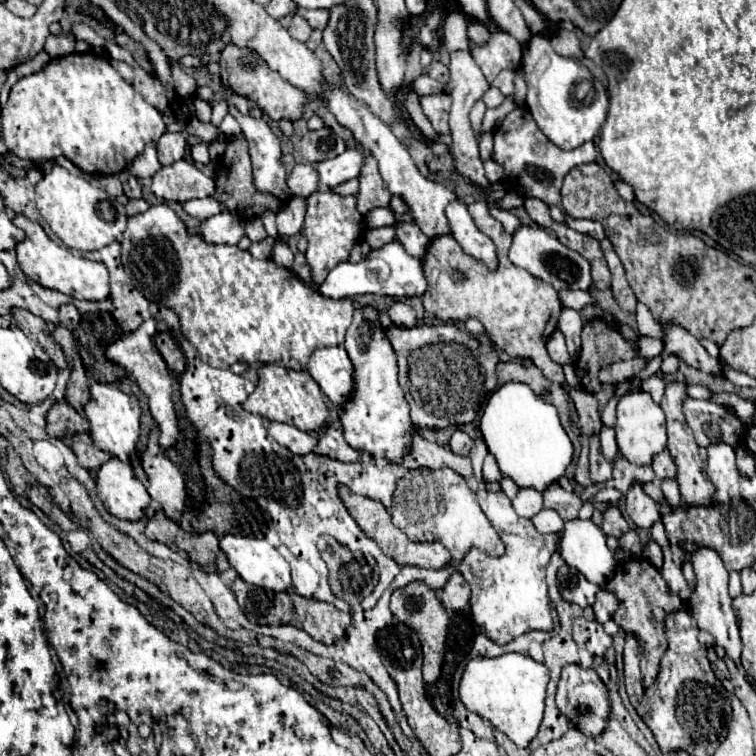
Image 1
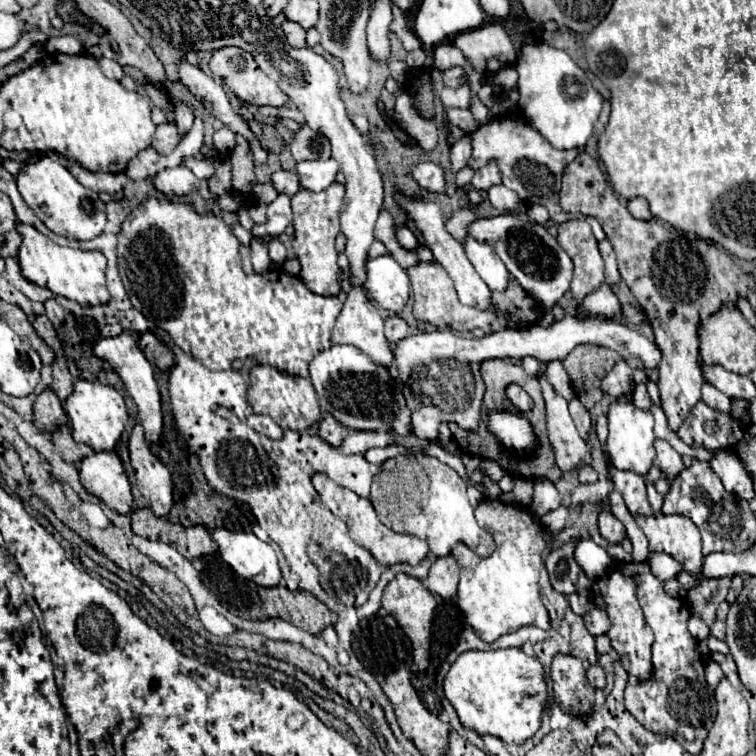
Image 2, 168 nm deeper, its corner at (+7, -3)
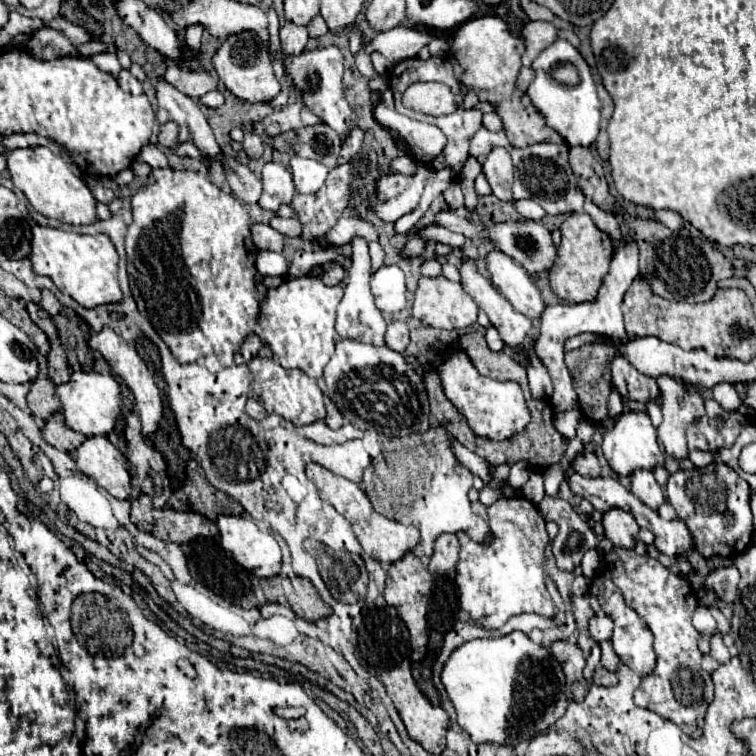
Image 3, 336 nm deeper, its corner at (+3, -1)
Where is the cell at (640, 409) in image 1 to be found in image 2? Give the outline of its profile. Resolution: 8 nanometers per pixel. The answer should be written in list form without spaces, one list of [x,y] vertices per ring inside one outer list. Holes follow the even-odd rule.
[[[617,400],[609,408],[609,436],[605,442],[605,454],[609,462],[617,470],[631,470],[637,474],[647,474],[653,458],[655,458],[655,448],[653,448],[653,416],[651,412],[643,412],[633,406],[631,400]]]

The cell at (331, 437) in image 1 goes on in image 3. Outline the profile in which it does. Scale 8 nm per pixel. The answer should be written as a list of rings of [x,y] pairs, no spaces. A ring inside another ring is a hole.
[[[325,398],[325,406],[327,406],[327,418],[325,418],[325,424],[333,430],[341,428],[343,426],[343,418],[339,414],[339,410],[333,406],[333,402],[329,402],[329,398]]]

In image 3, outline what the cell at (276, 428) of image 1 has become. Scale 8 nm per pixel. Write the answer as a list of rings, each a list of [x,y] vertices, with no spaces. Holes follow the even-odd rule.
[[[249,398],[245,412],[247,412],[253,420],[261,420],[261,418],[265,418],[265,414],[267,414],[267,412],[263,410],[263,406],[261,406],[257,400],[253,400],[253,398]]]

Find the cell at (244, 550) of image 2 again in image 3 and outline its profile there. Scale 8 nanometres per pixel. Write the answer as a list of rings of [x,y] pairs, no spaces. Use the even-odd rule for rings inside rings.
[[[221,516],[217,518],[221,546],[245,570],[259,578],[271,578],[281,572],[281,548],[269,532],[261,532],[251,520]]]

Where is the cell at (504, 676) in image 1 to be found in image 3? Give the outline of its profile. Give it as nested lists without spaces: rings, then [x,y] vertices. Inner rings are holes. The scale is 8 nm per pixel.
[[[511,632],[503,638],[471,640],[459,646],[447,660],[441,682],[451,698],[459,726],[475,744],[497,742],[515,746],[543,734],[565,714],[565,676],[551,652],[529,640],[527,634]]]

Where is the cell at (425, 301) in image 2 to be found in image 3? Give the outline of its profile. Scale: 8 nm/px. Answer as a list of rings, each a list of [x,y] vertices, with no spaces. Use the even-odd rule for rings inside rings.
[[[445,276],[437,278],[421,278],[415,292],[415,304],[413,304],[413,316],[421,318],[425,324],[433,328],[445,328],[445,330],[463,330],[477,322],[477,306],[471,302],[471,298],[463,292],[461,284],[447,280]]]

